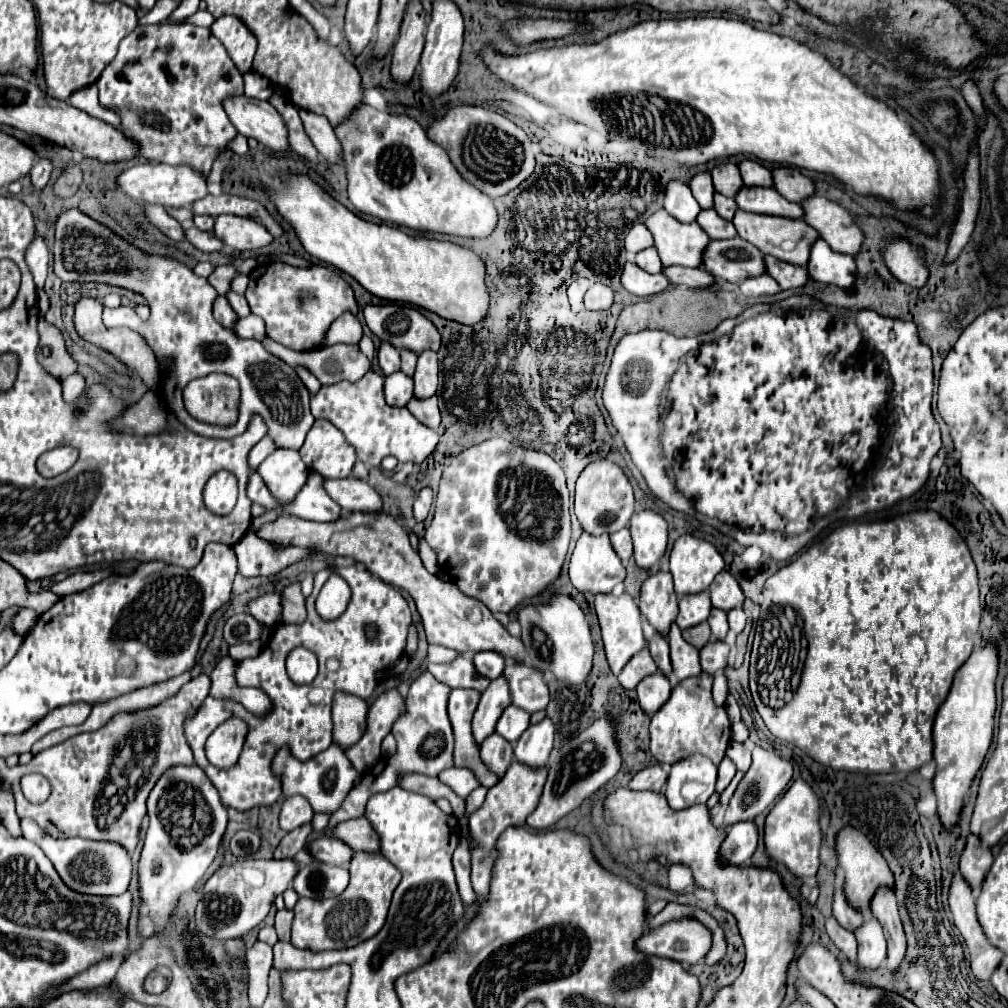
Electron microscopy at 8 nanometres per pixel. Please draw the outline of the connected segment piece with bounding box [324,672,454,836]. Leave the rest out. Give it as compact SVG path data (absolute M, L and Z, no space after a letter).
M422 672L412 682L410 692L406 696L406 708L392 726L392 734L396 738L396 752L380 758L374 768L370 768L362 774L360 784L356 784L356 788L350 790L344 804L330 816L330 822L324 832L326 836L340 822L364 816L366 802L370 800L370 796L400 786L402 776L414 774L414 772L426 774L426 776L438 776L442 770L454 766L454 736L452 736L452 724L450 724L448 712L446 712L448 694L450 694L450 688L446 684L438 682L430 672Z

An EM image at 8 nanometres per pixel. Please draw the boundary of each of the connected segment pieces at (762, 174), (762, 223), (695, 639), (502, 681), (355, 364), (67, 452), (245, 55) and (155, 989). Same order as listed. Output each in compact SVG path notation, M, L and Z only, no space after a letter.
M742 160L738 164L746 186L772 186L772 174L756 160Z
M738 210L734 214L732 222L734 222L734 228L736 228L738 236L746 238L750 244L760 248L762 254L770 254L770 256L774 256L778 260L798 264L798 266L804 266L808 262L810 244L818 238L818 232L814 232L814 228L810 228L800 218L794 220L794 218L780 218L780 216L752 214L752 212L746 212L746 210Z
M702 622L702 624L694 626L694 628L684 630L682 636L684 636L684 640L688 644L692 644L694 648L700 650L700 648L704 648L710 642L710 626L708 626L708 622Z
M500 676L490 682L490 686L482 694L480 704L472 718L472 732L474 732L474 740L478 746L482 744L482 740L486 740L486 736L490 736L494 732L496 720L500 718L502 710L508 704L510 704L508 684L506 684L506 678Z
M264 338L262 346L266 352L278 356L290 366L308 368L322 384L336 384L340 380L356 382L370 370L370 360L356 344L334 344L316 352L294 352L270 338Z
M62 446L43 453L37 460L36 467L44 478L52 478L70 470L79 456L76 448Z
M222 16L212 24L212 34L224 44L226 52L230 54L236 68L246 74L252 70L252 60L258 42L254 40L252 32L234 16Z
M152 972L148 978L146 978L146 990L148 992L152 992L152 994L158 994L158 992L162 992L166 986L168 986L168 982L160 976L160 974L156 974L156 972Z

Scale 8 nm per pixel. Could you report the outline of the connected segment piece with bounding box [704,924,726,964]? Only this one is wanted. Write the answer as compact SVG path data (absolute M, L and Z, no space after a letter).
M716 924L716 928L708 928L710 934L712 934L712 948L710 952L706 954L704 962L706 964L716 964L722 956L724 956L724 950L726 950L726 938L724 938L724 932L722 928Z

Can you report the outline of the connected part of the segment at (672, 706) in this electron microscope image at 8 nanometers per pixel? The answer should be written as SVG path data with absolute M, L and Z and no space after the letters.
M704 672L700 678L688 678L688 680L678 682L676 688L672 690L672 696L668 698L668 702L652 716L652 722L650 722L650 752L660 764L674 764L678 760L684 760L686 756L702 754L718 766L724 758L728 742L730 742L730 722L728 722L726 710L724 710L724 706L718 708L714 704L714 700L712 700L712 676L708 676Z

